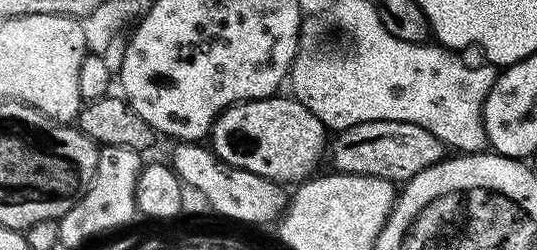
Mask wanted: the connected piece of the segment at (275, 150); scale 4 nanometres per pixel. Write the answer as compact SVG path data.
M279 93L271 95L269 99L244 101L224 109L215 121L214 128L208 136L209 146L222 162L236 169L244 169L248 173L256 173L260 177L268 177L272 181L283 185L301 184L311 178L319 170L318 162L323 162L328 151L328 129L300 100L287 97Z

